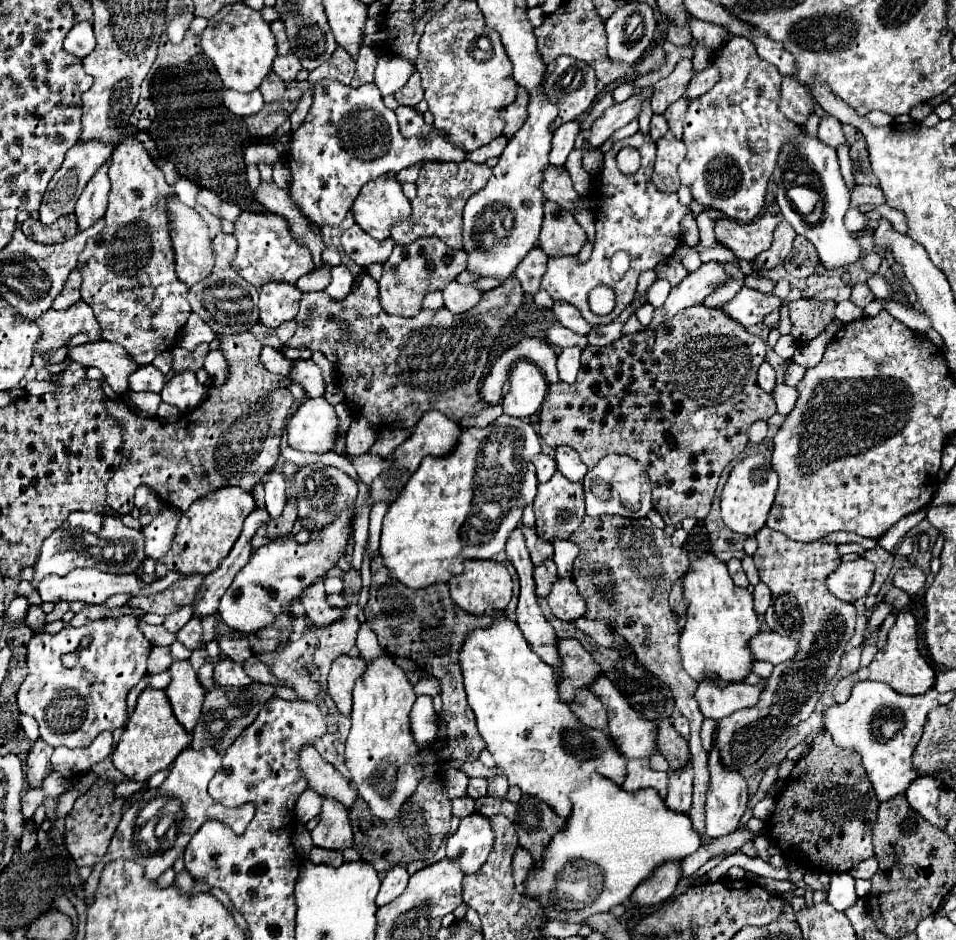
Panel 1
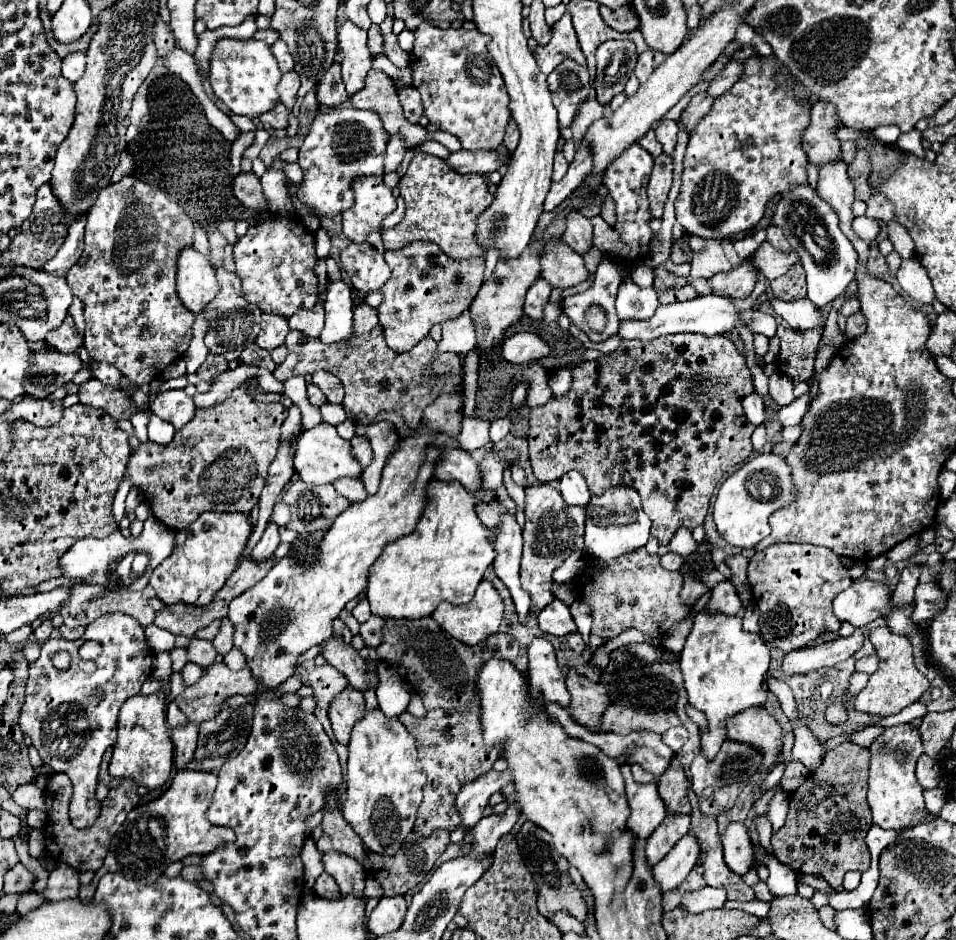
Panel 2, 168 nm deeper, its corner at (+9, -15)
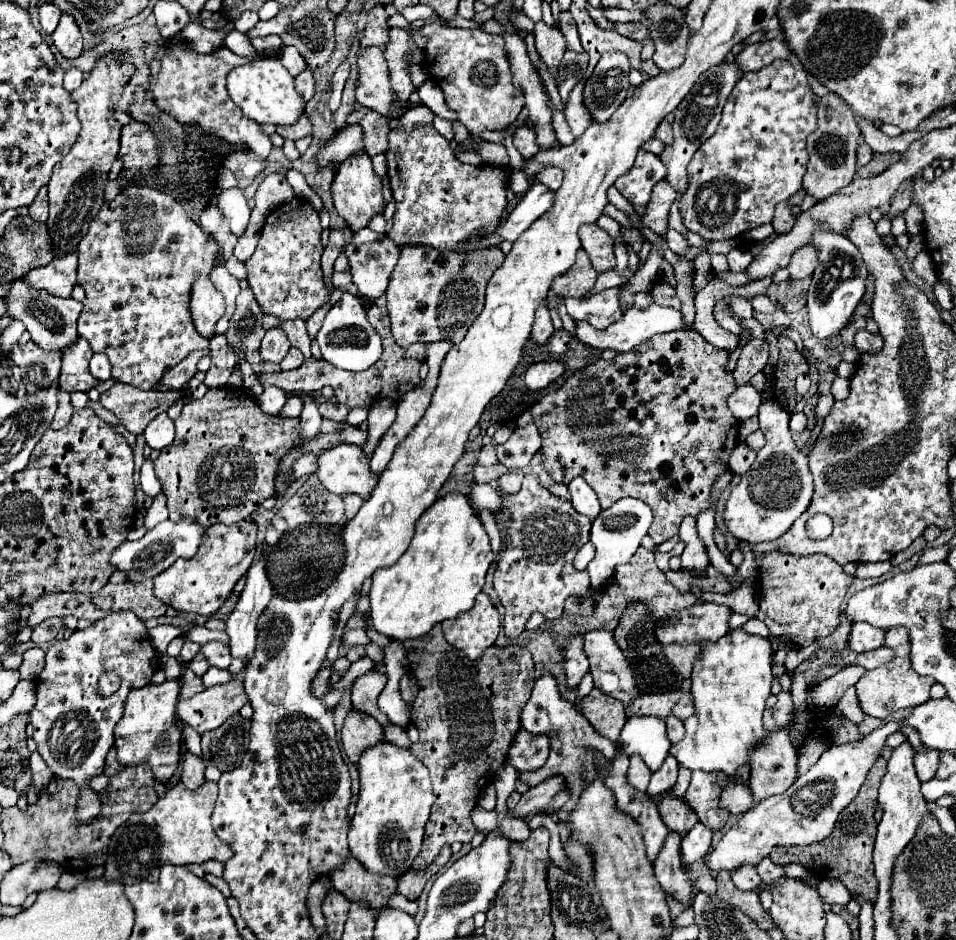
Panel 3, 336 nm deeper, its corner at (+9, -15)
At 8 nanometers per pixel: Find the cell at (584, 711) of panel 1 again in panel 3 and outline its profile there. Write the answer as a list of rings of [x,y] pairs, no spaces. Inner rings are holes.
[[[674,690],[674,692],[664,692],[664,694],[644,694],[626,708],[628,718],[632,716],[668,718],[670,714],[678,716],[680,720],[690,718],[694,714],[692,694],[684,690]]]

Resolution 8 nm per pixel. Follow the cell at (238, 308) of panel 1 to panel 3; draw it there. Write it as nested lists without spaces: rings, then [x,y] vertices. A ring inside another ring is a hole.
[[[244,288],[238,294],[236,314],[226,332],[226,338],[232,344],[232,348],[236,350],[258,350],[260,348],[260,342],[264,336],[262,316],[264,312],[258,306],[254,294],[250,292],[250,288]]]

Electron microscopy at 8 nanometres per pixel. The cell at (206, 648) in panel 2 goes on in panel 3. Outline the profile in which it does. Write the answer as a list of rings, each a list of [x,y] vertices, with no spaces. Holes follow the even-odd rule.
[[[208,642],[202,646],[202,654],[208,658],[208,662],[216,668],[228,668],[230,666],[230,646],[224,642]]]

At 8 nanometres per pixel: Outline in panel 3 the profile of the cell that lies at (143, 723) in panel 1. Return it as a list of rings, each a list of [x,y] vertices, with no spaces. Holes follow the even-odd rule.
[[[166,680],[162,684],[148,684],[144,688],[132,690],[124,702],[124,716],[114,728],[116,752],[122,766],[134,764],[150,764],[156,780],[166,782],[178,768],[180,748],[182,748],[182,732],[178,726],[176,704],[180,696],[180,680]]]

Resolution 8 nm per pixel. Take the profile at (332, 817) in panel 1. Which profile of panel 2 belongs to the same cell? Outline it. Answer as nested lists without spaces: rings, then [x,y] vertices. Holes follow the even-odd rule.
[[[326,852],[322,854],[324,870],[338,882],[342,894],[358,894],[364,890],[364,866],[358,860],[342,854],[342,852]]]

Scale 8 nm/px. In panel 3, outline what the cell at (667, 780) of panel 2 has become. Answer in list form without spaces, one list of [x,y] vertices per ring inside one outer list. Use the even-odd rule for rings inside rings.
[[[666,792],[666,798],[658,804],[658,810],[660,810],[660,816],[664,820],[664,824],[672,830],[672,832],[678,832],[680,836],[688,834],[692,830],[692,826],[698,822],[698,816],[696,812],[690,810],[688,804],[684,804],[682,798],[672,798],[668,796],[670,792]]]

